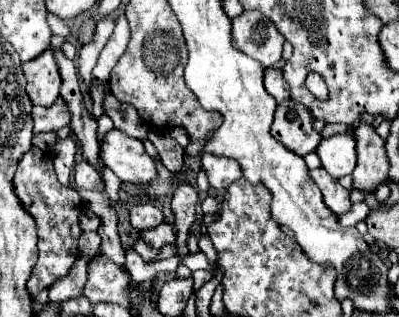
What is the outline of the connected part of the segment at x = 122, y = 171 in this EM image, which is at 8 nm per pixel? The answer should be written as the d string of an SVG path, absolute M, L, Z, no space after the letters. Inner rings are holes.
M112 129L106 135L100 147L100 157L120 177L120 181L146 185L158 177L154 159L146 153L144 143L118 129Z

